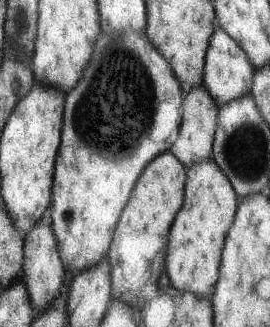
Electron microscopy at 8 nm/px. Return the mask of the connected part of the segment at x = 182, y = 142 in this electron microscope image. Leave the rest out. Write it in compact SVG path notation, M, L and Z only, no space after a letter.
M202 81L185 93L181 107L182 123L178 126L178 137L168 151L187 167L195 161L211 159L218 105Z

